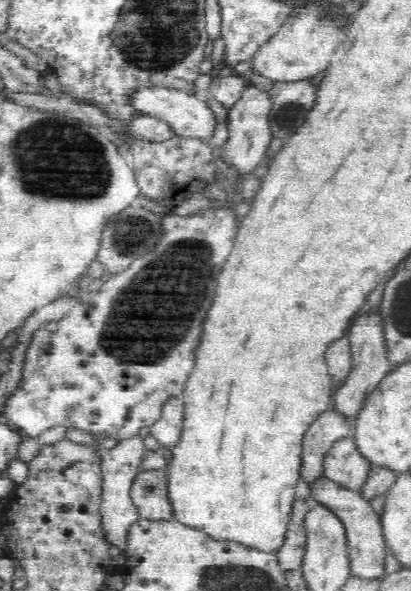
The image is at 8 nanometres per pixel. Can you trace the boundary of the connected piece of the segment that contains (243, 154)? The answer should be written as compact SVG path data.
M248 85L240 94L234 105L228 108L228 139L217 148L218 157L234 167L238 171L238 177L252 173L256 167L263 163L264 153L270 147L273 135L270 125L270 115L272 114L273 101L270 92L264 91L262 87Z

